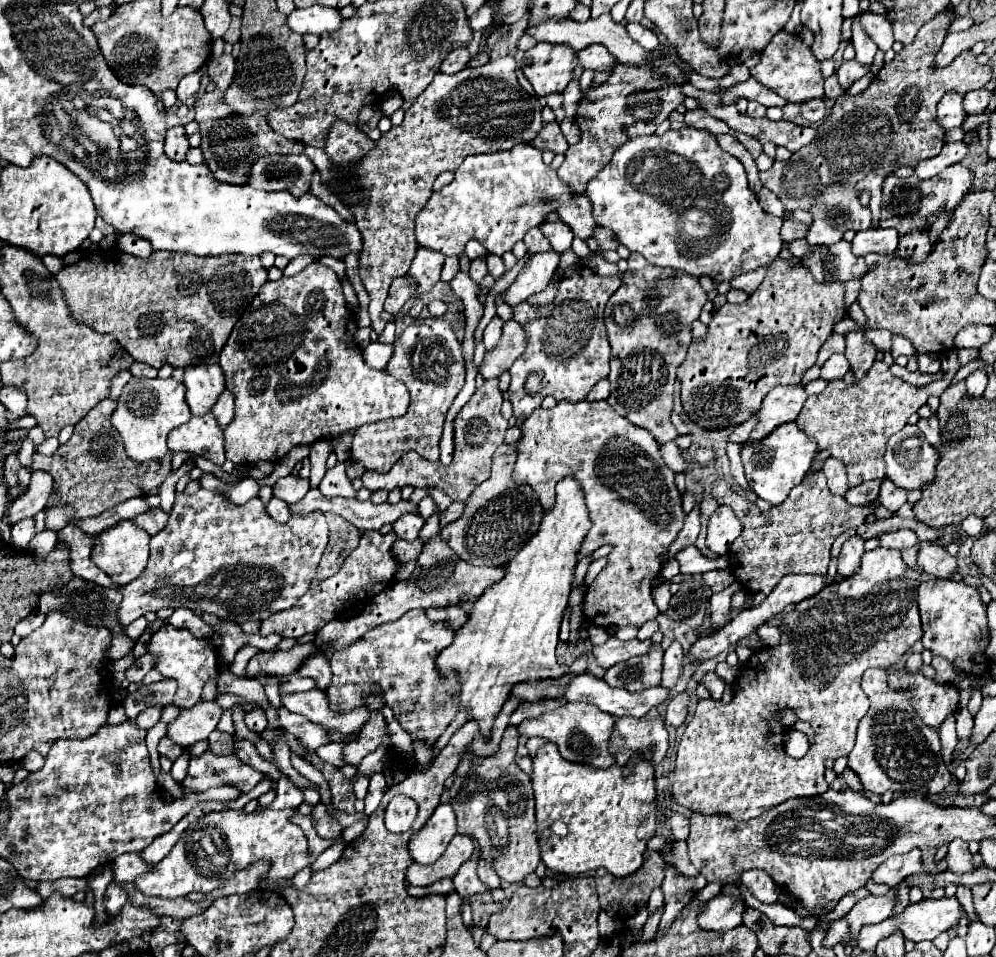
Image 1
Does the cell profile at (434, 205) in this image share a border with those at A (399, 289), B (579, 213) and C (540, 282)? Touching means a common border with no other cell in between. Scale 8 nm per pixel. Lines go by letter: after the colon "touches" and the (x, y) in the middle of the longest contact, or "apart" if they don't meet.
A: apart
B: touches (563, 201)
C: apart

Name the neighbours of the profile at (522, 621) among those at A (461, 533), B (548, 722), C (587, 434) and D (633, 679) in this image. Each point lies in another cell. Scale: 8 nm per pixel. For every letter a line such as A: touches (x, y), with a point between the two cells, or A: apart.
A: touches (527, 541)
B: apart
C: touches (584, 503)
D: apart

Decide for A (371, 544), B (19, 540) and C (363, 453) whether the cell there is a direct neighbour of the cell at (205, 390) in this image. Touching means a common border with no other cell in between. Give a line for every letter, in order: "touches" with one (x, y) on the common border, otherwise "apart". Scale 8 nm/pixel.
A: apart
B: apart
C: apart

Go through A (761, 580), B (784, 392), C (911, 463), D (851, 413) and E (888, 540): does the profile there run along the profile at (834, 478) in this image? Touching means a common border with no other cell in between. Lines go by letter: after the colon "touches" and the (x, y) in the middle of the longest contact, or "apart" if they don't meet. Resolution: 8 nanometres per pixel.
A: touches (828, 486)
B: apart
C: apart
D: touches (844, 467)
E: apart

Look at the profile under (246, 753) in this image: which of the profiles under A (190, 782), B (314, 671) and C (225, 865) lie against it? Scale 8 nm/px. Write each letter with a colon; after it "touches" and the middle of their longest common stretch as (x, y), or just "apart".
A: touches (248, 764)
B: apart
C: touches (278, 780)

